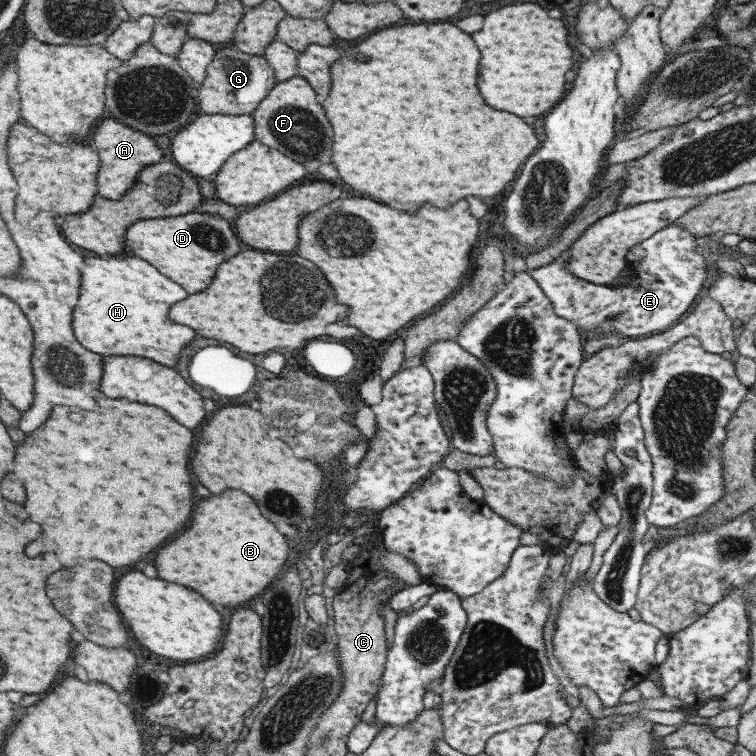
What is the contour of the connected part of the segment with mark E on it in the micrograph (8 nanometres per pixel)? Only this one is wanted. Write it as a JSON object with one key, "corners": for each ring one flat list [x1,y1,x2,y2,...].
{"corners":[[676,224,664,227,627,252,625,266,636,273,636,278,621,285,596,285,574,277,568,271,568,252,547,266,532,269,529,274,550,299,554,312,573,322,582,334,605,336,616,332,643,338,678,324,710,284,706,260,702,252,695,251,696,240,698,237,686,228]]}

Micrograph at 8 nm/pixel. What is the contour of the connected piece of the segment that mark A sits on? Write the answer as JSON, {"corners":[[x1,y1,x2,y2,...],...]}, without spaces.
{"corners":[[112,116,100,120,91,132,91,142,97,151,100,166,97,172,97,194,108,200,118,200,133,187,139,172,149,164,159,163,162,158,160,148,154,140,139,130,118,122]]}

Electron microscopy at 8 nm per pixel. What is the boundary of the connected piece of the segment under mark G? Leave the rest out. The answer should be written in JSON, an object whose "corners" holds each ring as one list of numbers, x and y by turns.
{"corners":[[220,44,216,46,212,64,206,69,206,78,198,84,200,111,217,115,250,115,276,82,274,69,262,55,249,55,234,44]]}

